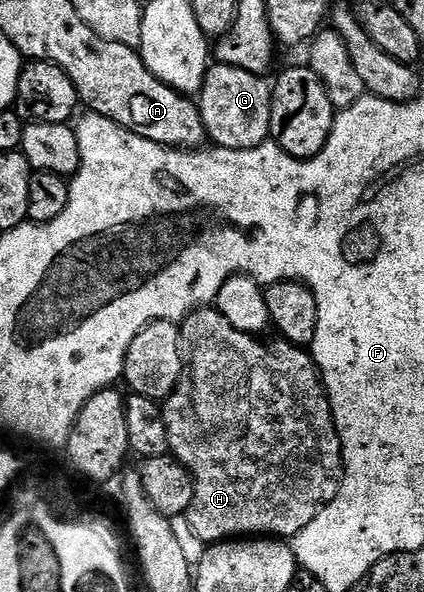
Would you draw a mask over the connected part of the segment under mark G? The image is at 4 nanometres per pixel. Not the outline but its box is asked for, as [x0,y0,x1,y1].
[196,64,272,150]

